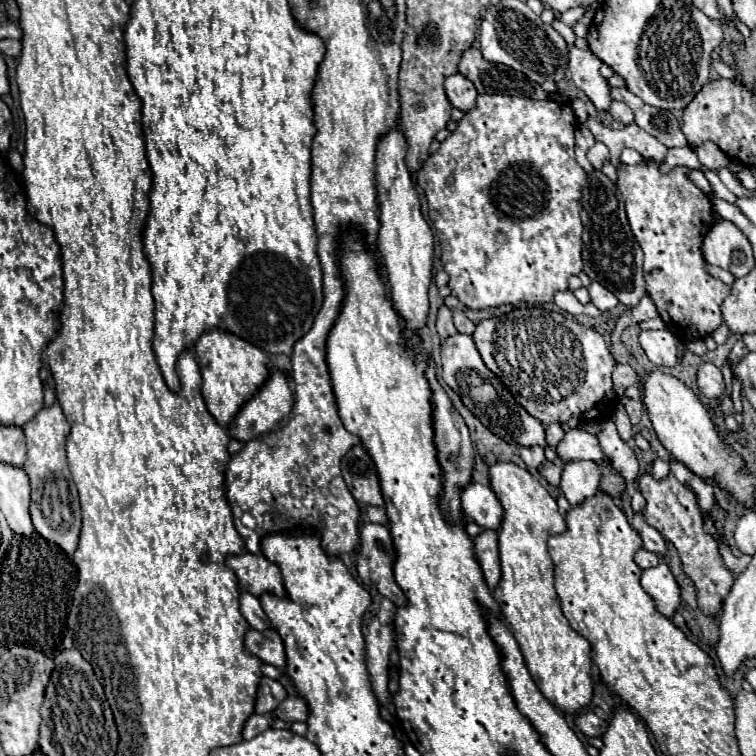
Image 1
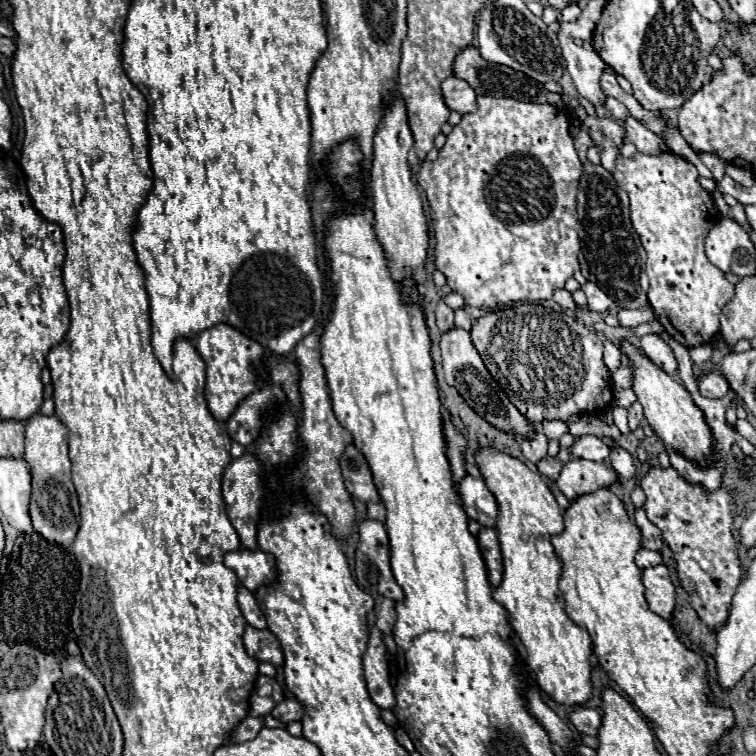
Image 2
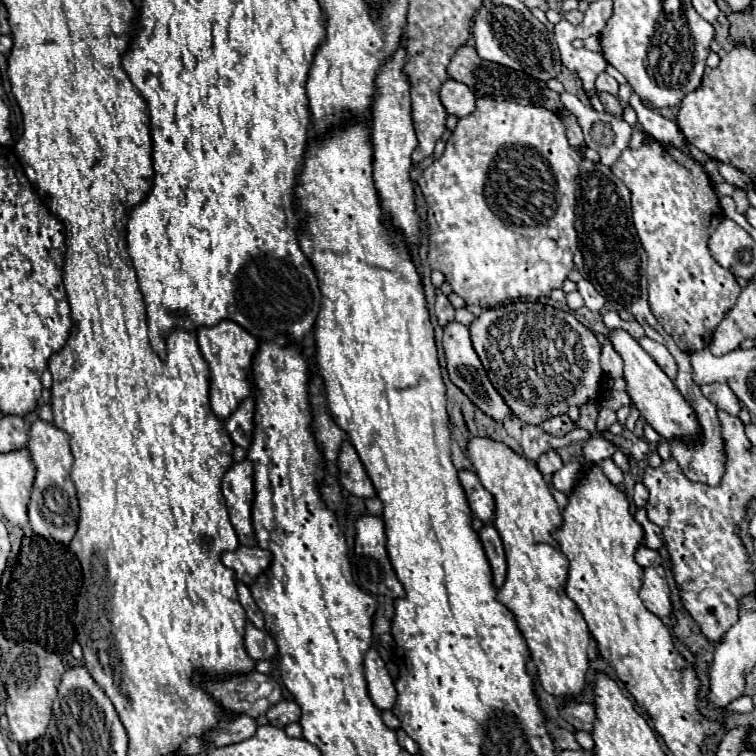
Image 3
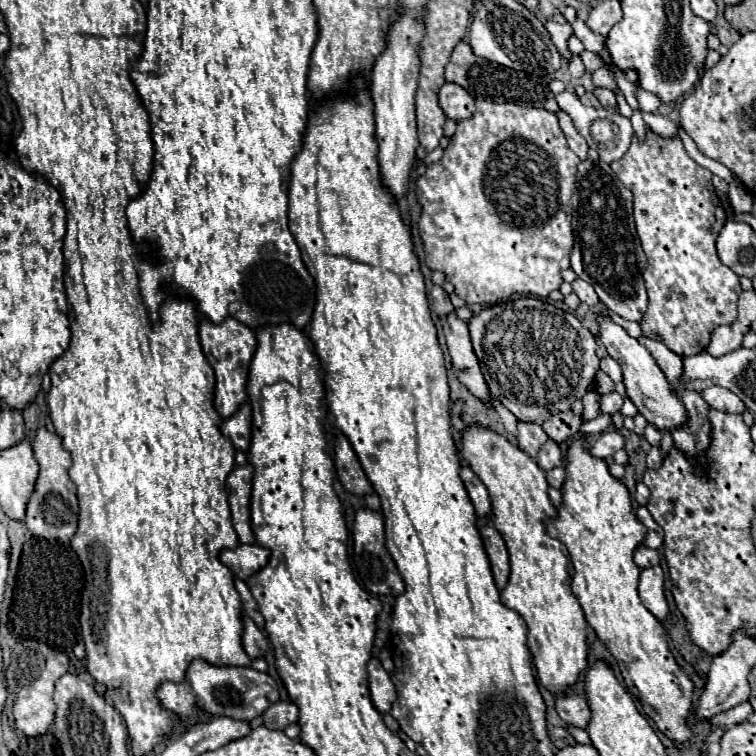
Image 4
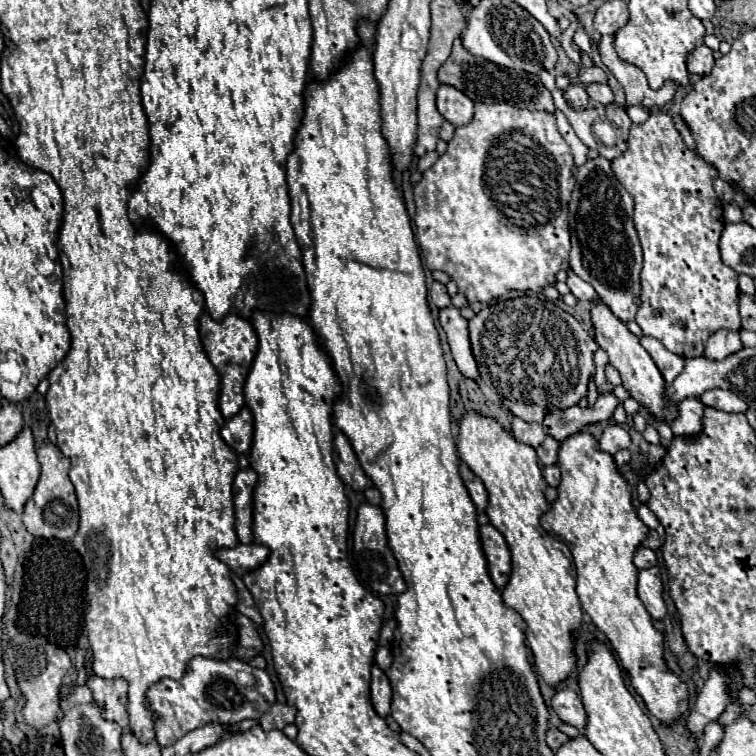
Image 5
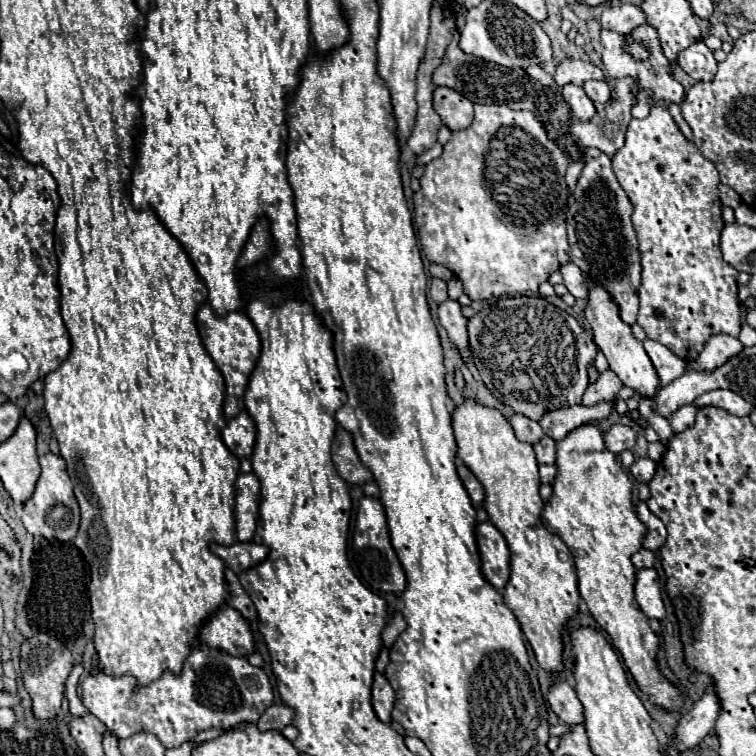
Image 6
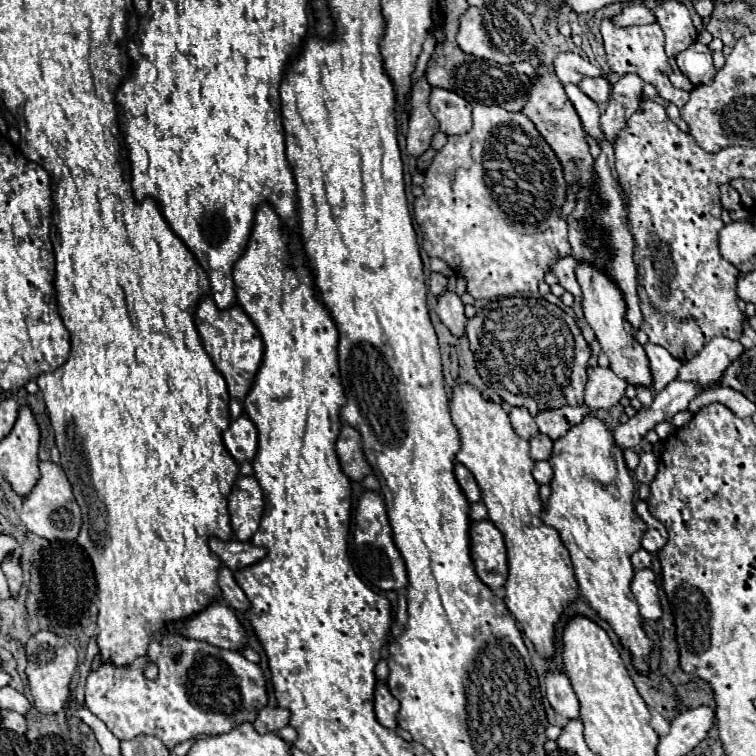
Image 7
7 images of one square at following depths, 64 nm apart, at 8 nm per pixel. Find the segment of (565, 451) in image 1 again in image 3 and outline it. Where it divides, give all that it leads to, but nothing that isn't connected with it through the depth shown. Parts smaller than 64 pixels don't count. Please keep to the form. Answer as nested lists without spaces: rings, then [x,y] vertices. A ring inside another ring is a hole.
[[[606,436],[590,438],[588,444],[584,446],[584,458],[588,462],[596,462],[596,464],[602,462],[602,460],[606,460],[606,458],[610,458],[614,452],[616,452],[614,442],[610,438],[606,438]]]

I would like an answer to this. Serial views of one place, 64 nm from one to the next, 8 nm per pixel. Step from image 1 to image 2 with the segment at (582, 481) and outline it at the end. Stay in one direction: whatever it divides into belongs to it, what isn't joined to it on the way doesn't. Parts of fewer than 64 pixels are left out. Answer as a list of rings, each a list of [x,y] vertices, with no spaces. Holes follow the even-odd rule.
[[[576,458],[564,464],[556,484],[564,492],[564,496],[572,502],[580,494],[616,484],[618,478],[620,478],[618,472],[606,462],[592,462],[592,460]]]

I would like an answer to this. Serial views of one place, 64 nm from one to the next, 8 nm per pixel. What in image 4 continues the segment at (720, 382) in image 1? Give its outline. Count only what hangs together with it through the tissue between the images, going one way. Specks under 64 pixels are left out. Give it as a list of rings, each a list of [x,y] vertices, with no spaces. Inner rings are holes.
[[[712,386],[706,388],[702,392],[702,398],[708,402],[710,408],[714,410],[722,410],[722,412],[732,412],[732,414],[742,414],[746,410],[744,402],[730,390],[720,388],[720,386]]]

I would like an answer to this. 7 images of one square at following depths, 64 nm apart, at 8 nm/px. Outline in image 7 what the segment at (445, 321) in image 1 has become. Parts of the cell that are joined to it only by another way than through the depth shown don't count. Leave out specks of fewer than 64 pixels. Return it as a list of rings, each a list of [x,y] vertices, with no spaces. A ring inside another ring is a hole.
[[[438,272],[430,274],[430,292],[434,296],[440,296],[446,290],[446,284],[448,284],[448,278],[444,274],[438,274]]]

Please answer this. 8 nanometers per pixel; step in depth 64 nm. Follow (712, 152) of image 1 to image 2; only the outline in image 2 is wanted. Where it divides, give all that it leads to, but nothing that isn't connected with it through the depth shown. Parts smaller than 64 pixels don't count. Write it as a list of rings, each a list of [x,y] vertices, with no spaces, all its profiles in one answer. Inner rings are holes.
[[[702,152],[700,154],[700,160],[706,164],[706,168],[714,174],[714,180],[722,180],[724,178],[724,166],[726,166],[726,162],[722,160],[722,158],[718,158],[716,154],[712,154],[712,152]]]

